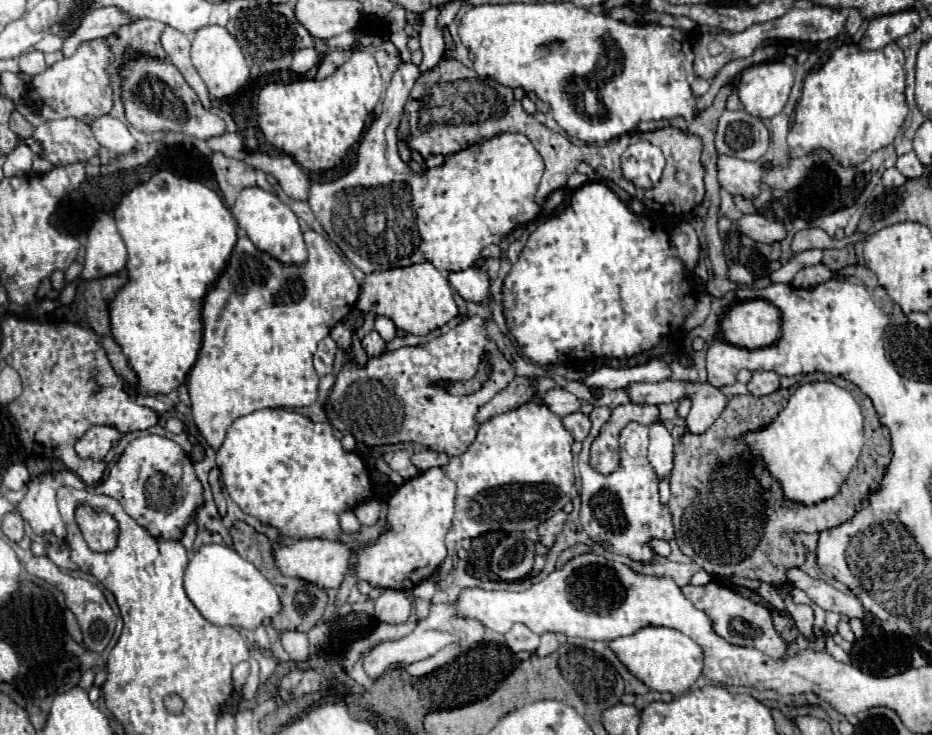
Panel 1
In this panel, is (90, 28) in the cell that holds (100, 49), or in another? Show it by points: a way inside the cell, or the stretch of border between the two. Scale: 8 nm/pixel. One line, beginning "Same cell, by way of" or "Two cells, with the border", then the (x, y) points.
Two cells, with the border (64, 58), (73, 55), (73, 53), (75, 53), (75, 51), (79, 48), (79, 45), (83, 43), (83, 41), (91, 41), (91, 39), (108, 38)

